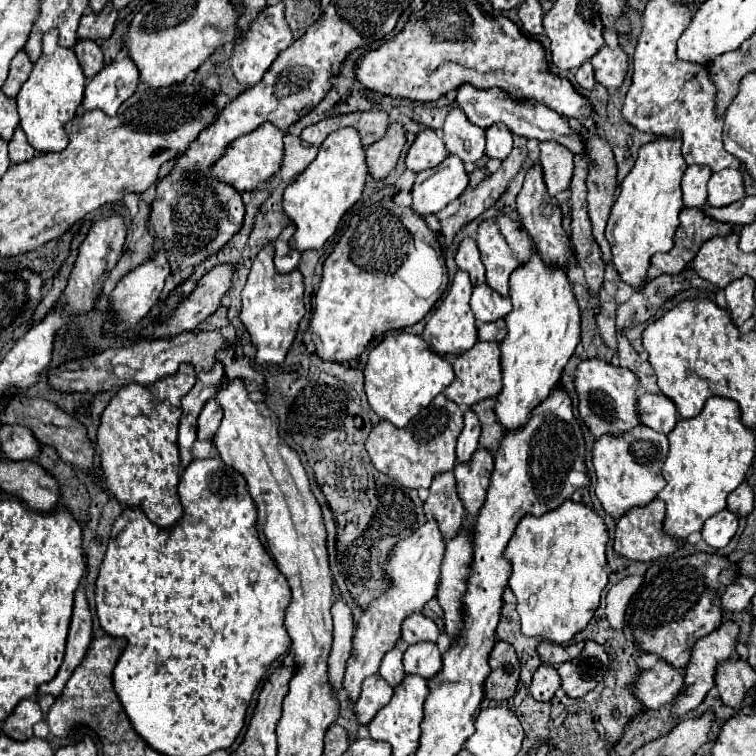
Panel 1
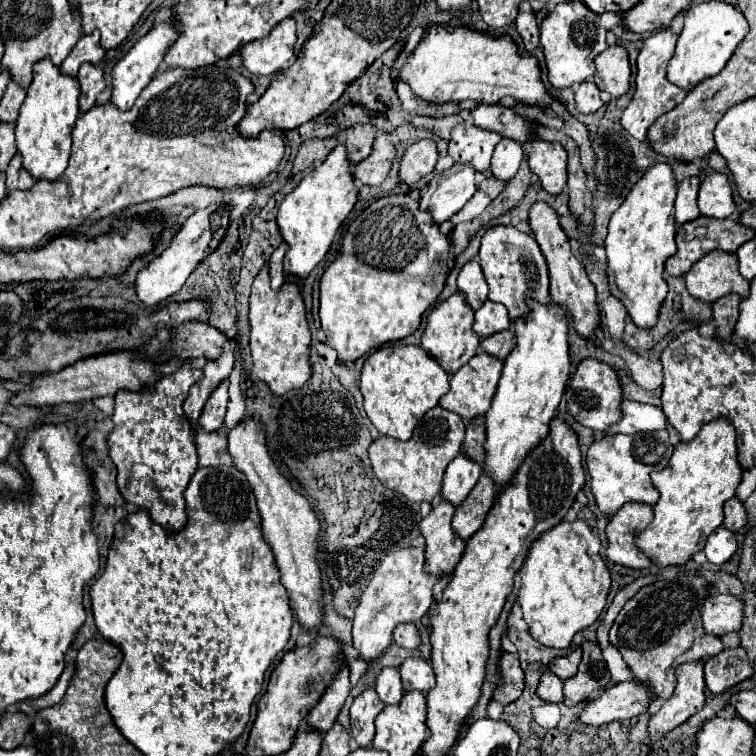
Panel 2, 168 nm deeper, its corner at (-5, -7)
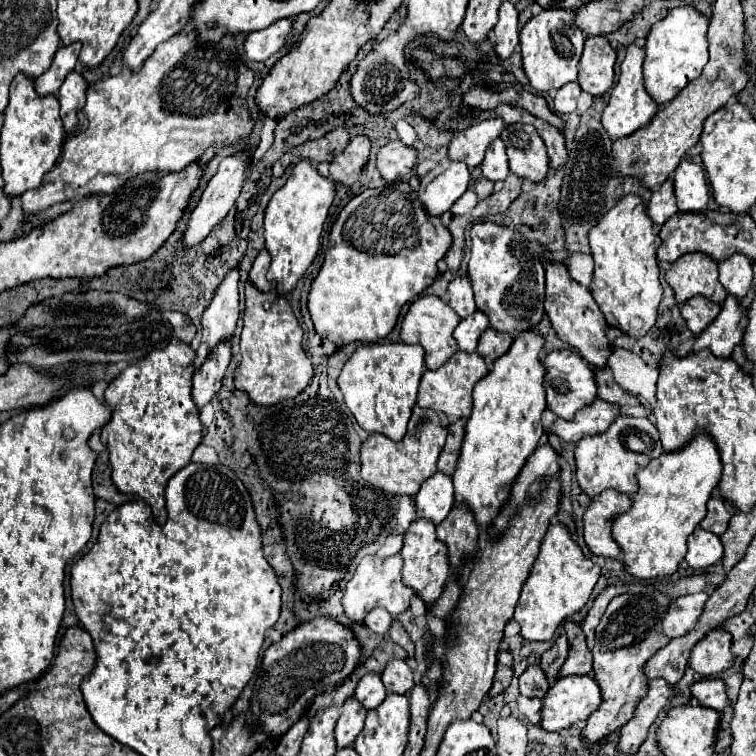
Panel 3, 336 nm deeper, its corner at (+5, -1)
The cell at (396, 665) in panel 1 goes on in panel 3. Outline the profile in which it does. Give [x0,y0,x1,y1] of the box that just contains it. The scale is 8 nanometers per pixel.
[354,674,386,710]

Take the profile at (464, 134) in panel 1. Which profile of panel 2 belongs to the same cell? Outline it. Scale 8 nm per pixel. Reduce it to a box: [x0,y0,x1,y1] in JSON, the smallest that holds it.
[448,124,502,172]

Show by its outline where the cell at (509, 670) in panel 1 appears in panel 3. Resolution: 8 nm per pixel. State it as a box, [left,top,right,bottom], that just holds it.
[488,652,512,696]

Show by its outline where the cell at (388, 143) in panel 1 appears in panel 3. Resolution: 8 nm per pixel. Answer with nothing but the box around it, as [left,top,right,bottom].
[330,136,370,186]

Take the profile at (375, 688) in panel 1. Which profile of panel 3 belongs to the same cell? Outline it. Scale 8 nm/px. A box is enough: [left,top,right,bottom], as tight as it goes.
[334,698,366,748]

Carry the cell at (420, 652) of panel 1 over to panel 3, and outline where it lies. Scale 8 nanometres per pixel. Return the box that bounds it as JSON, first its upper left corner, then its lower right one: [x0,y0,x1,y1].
[382,660,414,694]

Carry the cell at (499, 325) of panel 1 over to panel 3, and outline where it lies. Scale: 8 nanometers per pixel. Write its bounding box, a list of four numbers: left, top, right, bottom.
[478,328,512,362]

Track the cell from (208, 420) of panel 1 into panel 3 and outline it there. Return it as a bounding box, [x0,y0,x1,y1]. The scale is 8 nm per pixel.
[192,340,232,408]

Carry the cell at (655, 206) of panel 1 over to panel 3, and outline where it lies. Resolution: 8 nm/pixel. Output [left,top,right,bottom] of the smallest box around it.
[590,180,676,338]

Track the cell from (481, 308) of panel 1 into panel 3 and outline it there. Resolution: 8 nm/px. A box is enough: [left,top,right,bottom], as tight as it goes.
[454,310,488,352]

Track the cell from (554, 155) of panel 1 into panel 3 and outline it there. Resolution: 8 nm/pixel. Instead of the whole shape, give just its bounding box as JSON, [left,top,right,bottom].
[500,124,550,182]

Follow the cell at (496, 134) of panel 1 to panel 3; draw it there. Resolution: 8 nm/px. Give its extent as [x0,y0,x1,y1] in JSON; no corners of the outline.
[482,138,510,182]

